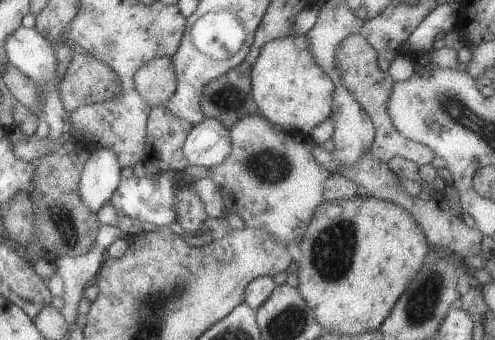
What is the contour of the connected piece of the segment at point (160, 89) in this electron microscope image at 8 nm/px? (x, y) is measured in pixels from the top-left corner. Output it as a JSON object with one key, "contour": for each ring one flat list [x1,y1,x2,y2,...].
{"contour":[[153,57,135,72,133,83,137,95,147,105,153,107,167,103,176,88,176,77,170,57]]}

